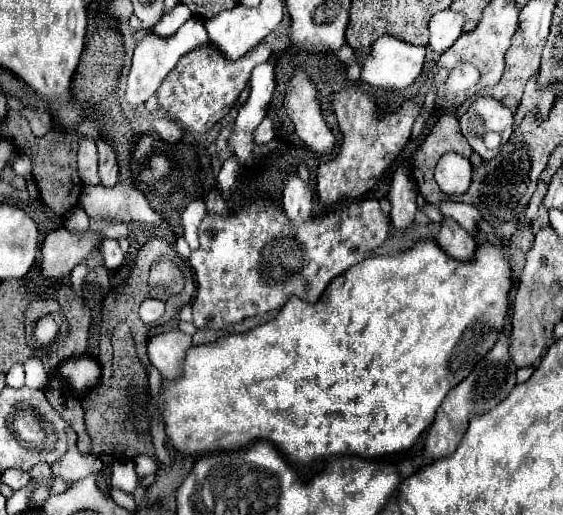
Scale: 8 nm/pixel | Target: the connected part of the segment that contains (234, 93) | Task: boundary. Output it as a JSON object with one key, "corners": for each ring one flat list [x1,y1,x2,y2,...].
{"corners":[[260,43,252,49,252,52,248,52,248,56,244,56,244,60,230,62,230,60,224,60,220,52,212,48,212,44,206,44,204,48,198,48,196,52,190,52,188,56,184,56,178,68,164,78,158,92,160,104,164,110,176,116,188,130,204,134,230,112,230,108,238,100,238,94,248,84,252,68,268,61,271,54,266,44]]}

